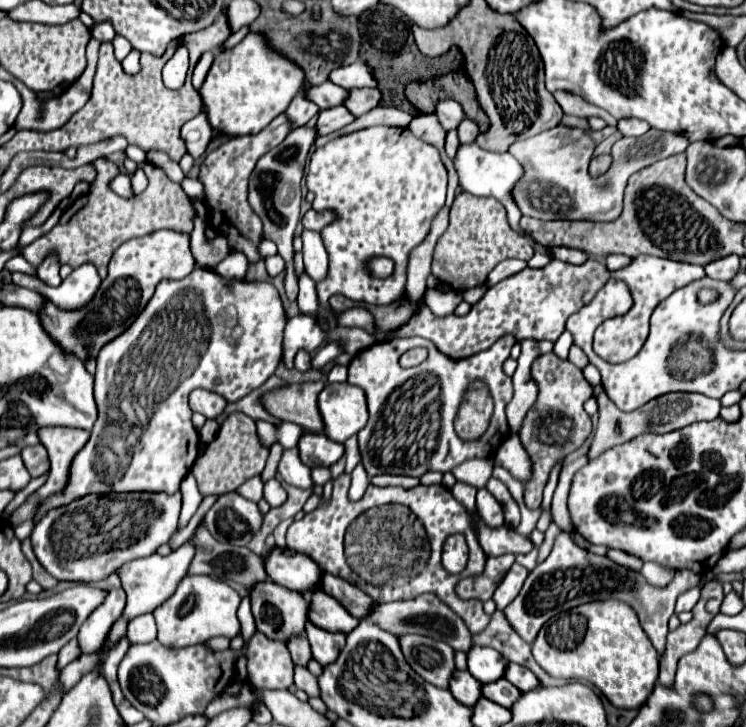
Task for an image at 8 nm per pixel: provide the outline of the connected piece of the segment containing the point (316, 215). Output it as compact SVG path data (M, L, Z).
M309 210L309 212L303 216L301 222L303 222L303 228L305 228L305 230L321 232L323 226L327 226L331 220L333 220L331 212L315 212L315 210Z

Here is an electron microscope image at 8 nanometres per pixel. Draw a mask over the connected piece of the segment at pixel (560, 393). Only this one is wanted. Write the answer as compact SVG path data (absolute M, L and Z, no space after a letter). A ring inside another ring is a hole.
M553 352L535 358L535 364L531 366L531 378L539 384L539 396L531 412L527 412L527 416L523 418L519 438L523 440L523 448L527 448L527 454L531 456L531 480L527 480L523 496L527 508L537 510L541 506L547 476L555 462L563 458L569 450L581 446L583 440L591 434L591 418L583 410L583 402L591 398L591 386L583 378L581 368L577 368L569 360L559 360L559 356L555 356Z

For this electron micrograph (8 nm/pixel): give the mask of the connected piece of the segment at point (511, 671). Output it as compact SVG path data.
M507 664L507 672L503 678L509 680L521 692L529 692L539 686L539 680L535 678L535 674L529 668L523 668L519 664Z

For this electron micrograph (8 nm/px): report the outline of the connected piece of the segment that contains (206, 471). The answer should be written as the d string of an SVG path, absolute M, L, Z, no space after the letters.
M231 414L223 426L219 428L219 434L215 436L215 440L211 444L207 444L205 452L201 454L201 458L193 464L191 472L197 478L199 484L199 492L203 496L209 494L225 494L225 492L233 492L237 490L245 480L261 474L261 470L265 468L269 450L263 448L257 440L257 428L255 422L245 416L245 414Z

